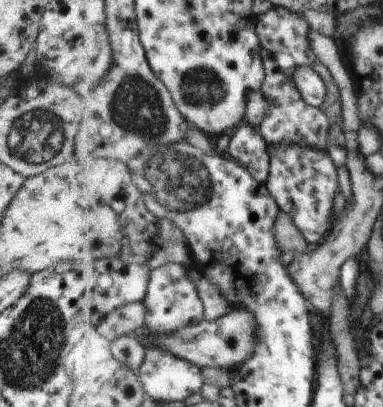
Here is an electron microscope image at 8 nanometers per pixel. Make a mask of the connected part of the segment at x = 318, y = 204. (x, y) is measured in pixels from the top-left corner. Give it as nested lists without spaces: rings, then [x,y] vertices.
[[[279,146],[279,150],[271,148],[271,178],[269,184],[271,192],[278,199],[282,210],[285,210],[303,232],[312,247],[325,238],[330,232],[335,217],[333,204],[339,192],[339,169],[331,158],[330,151],[315,150],[309,146]]]

